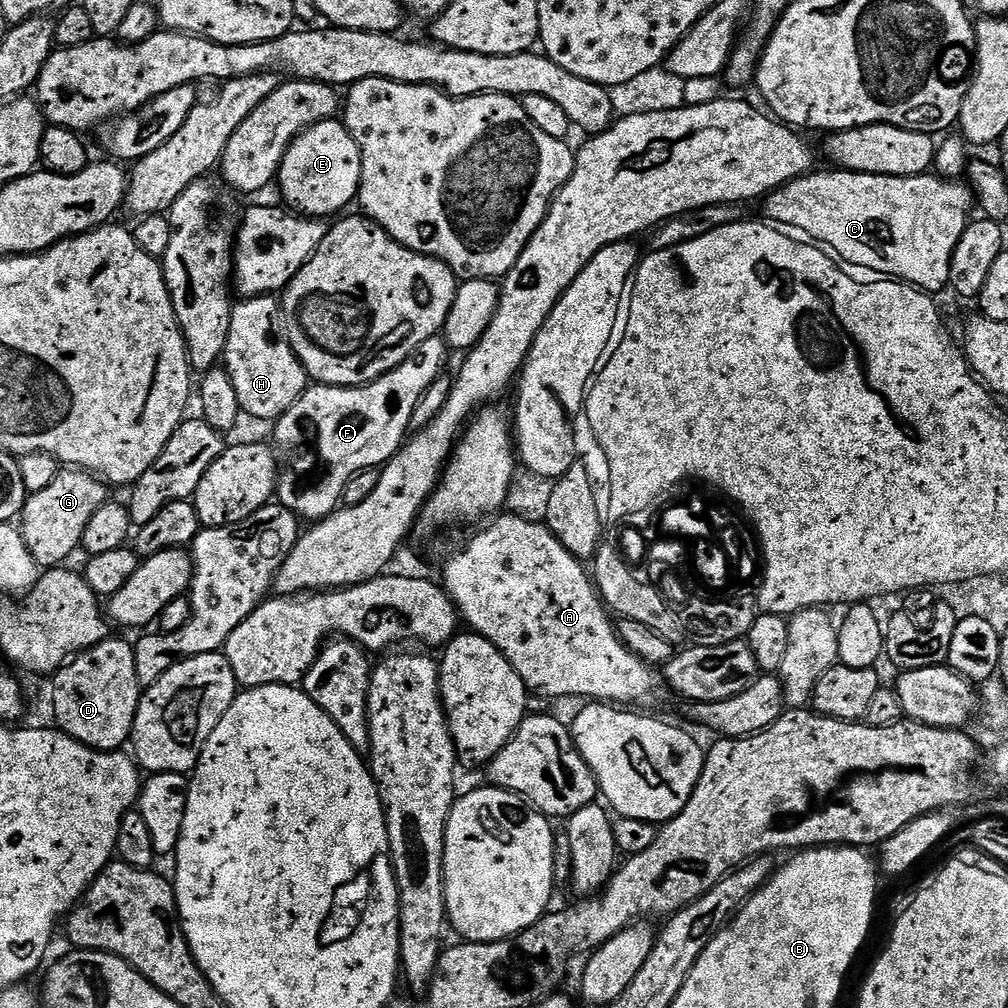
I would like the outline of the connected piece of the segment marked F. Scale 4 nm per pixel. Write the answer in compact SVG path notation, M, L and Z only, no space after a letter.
M437 334L422 342L418 351L412 353L397 368L378 377L374 382L357 388L339 388L318 383L309 386L302 398L298 398L298 402L294 402L294 406L290 406L290 410L286 410L286 414L274 424L276 440L281 448L279 451L284 451L292 459L293 468L293 472L288 472L285 476L283 473L279 477L279 503L295 512L297 517L305 521L308 519L308 522L319 522L341 507L350 478L360 472L379 469L400 451L409 435L408 427L412 424L412 415L415 414L420 399L427 394L428 387L443 374L448 355L450 349L443 335Z

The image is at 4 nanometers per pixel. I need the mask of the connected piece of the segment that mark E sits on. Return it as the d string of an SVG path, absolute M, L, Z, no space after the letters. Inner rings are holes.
M333 118L310 126L297 136L284 155L278 185L289 209L309 218L329 218L343 213L343 208L359 197L361 174L358 146L343 123Z

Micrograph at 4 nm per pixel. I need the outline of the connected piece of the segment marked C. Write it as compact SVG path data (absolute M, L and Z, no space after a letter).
M813 170L769 192L762 200L763 219L805 232L800 234L831 250L845 265L869 268L876 272L872 274L895 278L929 294L947 289L954 246L968 229L972 208L974 212L971 187L935 174L879 176L831 171Z

